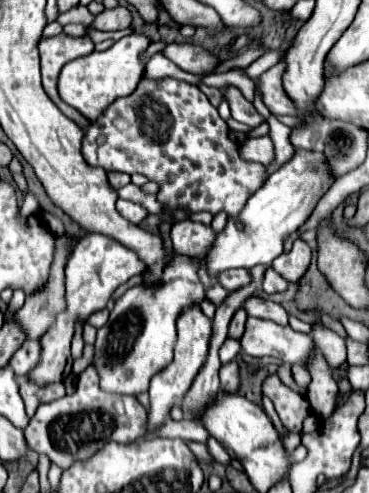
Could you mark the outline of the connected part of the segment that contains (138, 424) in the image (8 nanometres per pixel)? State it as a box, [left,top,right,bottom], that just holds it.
[23,366,147,468]

